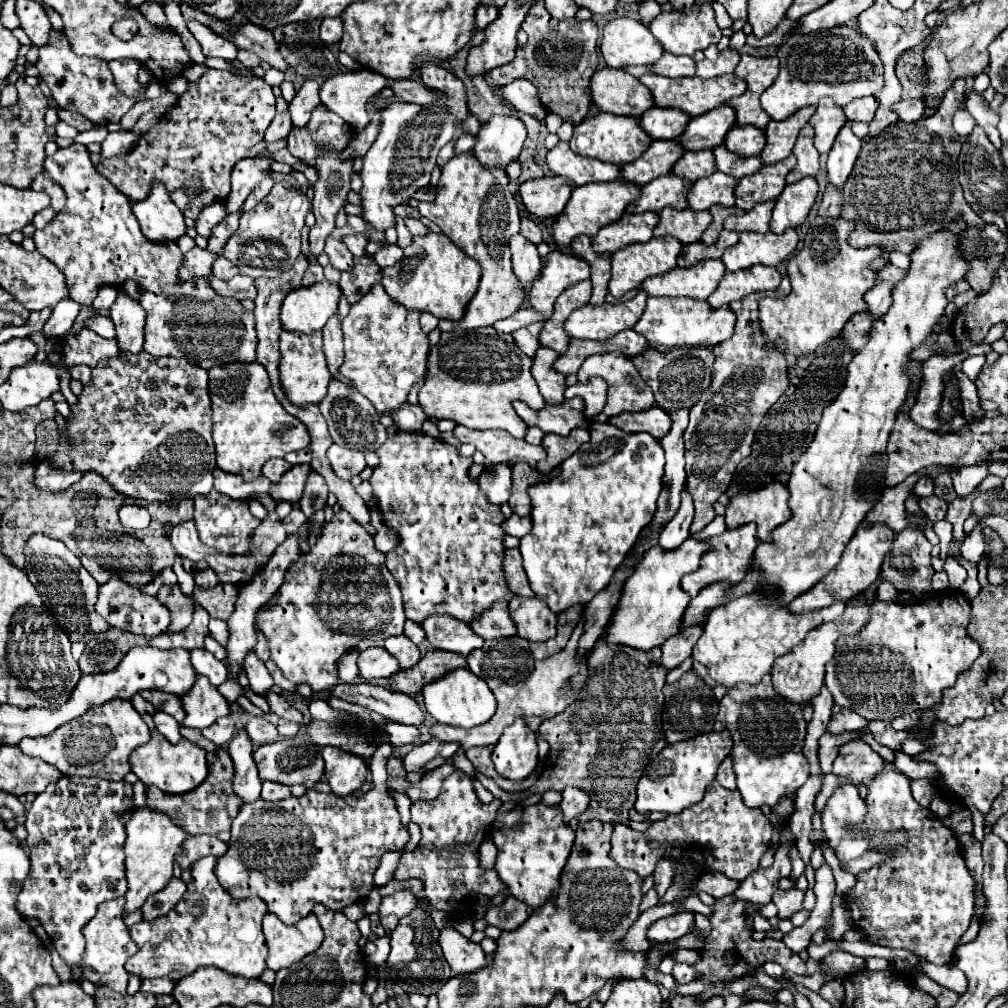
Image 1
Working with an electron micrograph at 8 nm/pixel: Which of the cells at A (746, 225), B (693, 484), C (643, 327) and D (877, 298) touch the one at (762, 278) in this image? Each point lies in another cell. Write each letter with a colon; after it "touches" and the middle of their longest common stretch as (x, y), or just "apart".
A: apart
B: touches (745, 296)
C: touches (716, 307)
D: apart

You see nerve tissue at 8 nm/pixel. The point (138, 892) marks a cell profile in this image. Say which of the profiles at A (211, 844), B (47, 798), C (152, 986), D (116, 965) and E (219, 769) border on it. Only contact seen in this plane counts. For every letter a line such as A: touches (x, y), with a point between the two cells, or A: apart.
A: touches (182, 847)
B: touches (124, 853)
C: apart
D: touches (124, 905)
E: touches (168, 818)

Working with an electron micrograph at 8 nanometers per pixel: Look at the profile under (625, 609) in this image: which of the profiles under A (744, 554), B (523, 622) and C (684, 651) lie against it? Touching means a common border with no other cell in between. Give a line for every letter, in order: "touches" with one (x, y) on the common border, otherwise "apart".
A: touches (693, 572)
B: apart
C: touches (669, 638)

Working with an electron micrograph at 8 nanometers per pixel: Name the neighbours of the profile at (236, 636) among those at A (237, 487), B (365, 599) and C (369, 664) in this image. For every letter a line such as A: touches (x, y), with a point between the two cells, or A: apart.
A: apart
B: touches (287, 568)
C: apart

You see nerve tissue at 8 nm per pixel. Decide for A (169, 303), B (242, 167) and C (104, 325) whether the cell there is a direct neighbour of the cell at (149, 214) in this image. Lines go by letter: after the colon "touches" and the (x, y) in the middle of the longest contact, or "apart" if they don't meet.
A: touches (143, 233)
B: apart
C: apart

